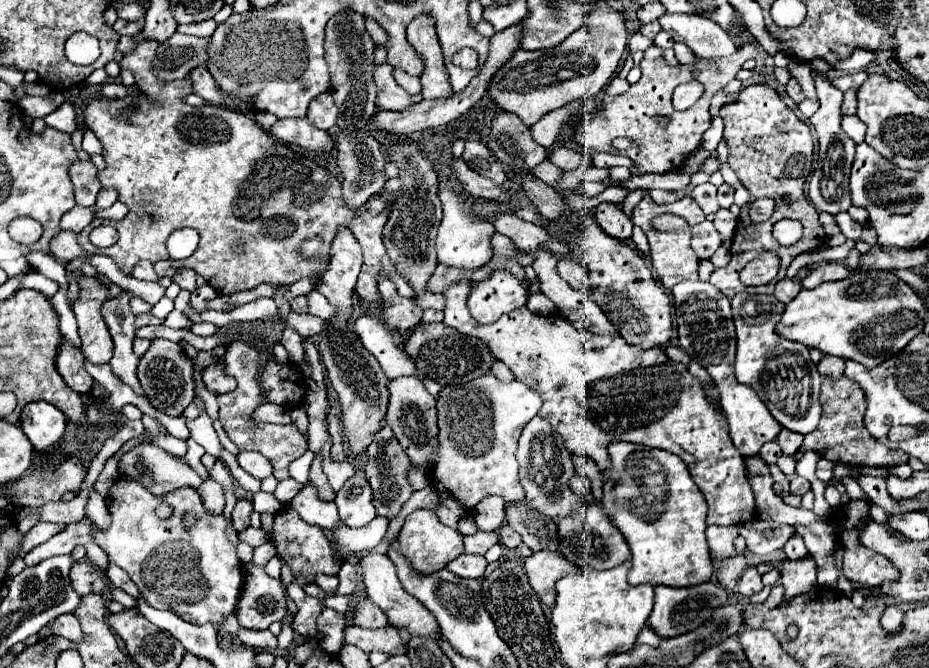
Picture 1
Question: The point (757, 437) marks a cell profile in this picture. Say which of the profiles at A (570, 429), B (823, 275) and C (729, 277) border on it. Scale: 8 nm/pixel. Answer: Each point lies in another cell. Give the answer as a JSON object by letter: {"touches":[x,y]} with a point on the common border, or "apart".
{"A":{"touches":[729,434]},"B":"apart","C":{"touches":[719,289]}}

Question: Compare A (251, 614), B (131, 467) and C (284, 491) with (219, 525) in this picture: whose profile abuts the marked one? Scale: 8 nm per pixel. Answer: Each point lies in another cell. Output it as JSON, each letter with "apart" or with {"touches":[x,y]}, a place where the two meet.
{"A":{"touches":[242,588]},"B":{"touches":[152,492]},"C":"apart"}

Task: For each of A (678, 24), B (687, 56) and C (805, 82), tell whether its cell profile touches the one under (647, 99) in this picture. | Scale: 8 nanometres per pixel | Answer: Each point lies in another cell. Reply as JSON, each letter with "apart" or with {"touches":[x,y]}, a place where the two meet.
{"A":{"touches":[720,57]},"B":{"touches":[688,64]},"C":"apart"}

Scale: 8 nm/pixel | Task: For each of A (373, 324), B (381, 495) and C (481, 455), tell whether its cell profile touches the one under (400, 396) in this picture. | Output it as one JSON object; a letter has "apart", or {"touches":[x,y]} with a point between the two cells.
{"A":{"touches":[406,375]},"B":{"touches":[399,442]},"C":{"touches":[436,436]}}

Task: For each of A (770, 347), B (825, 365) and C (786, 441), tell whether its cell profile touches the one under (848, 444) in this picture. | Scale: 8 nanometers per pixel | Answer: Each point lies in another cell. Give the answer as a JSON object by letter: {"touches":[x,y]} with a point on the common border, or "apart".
{"A":{"touches":[820,407]},"B":{"touches":[833,377]},"C":{"touches":[800,446]}}

